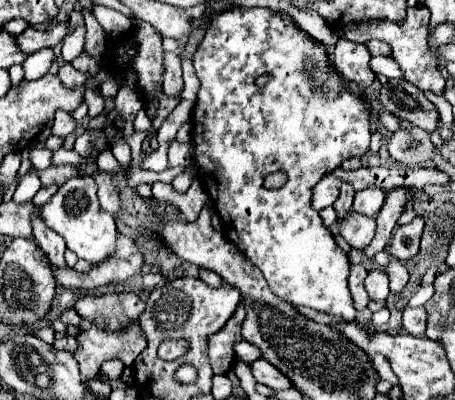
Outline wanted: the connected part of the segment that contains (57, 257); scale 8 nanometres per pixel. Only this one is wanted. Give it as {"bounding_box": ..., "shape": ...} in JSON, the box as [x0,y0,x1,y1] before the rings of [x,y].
{"bounding_box":[34,206,66,268],"shape":[[[36,206],[36,218],[34,218],[34,240],[50,256],[50,260],[52,260],[52,264],[56,268],[66,268],[66,260],[64,260],[66,242],[64,242],[64,238],[60,234],[56,234],[54,230],[50,230],[44,224],[44,220],[38,214],[38,206]]]}

